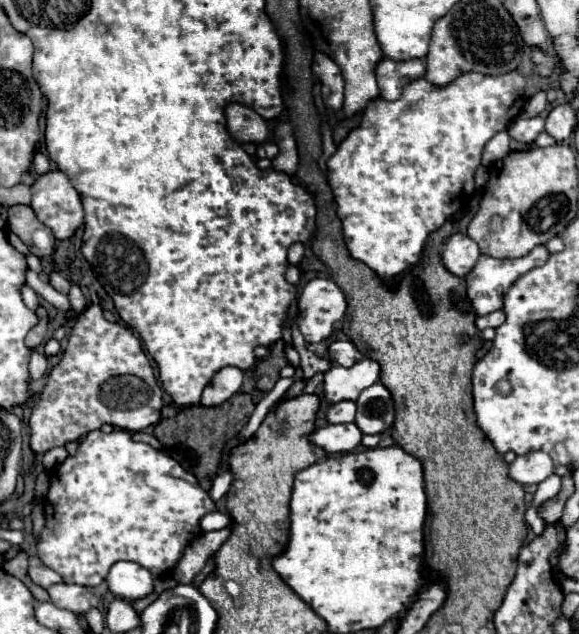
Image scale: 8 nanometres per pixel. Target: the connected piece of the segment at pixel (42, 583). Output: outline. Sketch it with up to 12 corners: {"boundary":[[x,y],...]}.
{"boundary":[[29,559],[29,577],[43,589],[63,583],[61,575]]}

